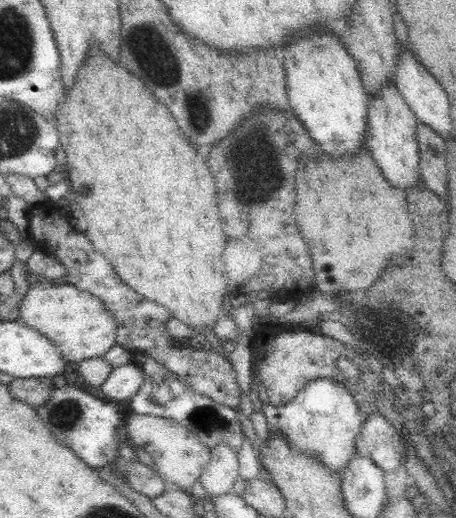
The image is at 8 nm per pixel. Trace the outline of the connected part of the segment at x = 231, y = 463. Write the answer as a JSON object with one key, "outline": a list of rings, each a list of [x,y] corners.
{"outline":[[[218,444],[212,448],[210,460],[199,479],[207,496],[212,498],[231,492],[232,485],[239,476],[236,455],[236,451],[228,444]]]}

